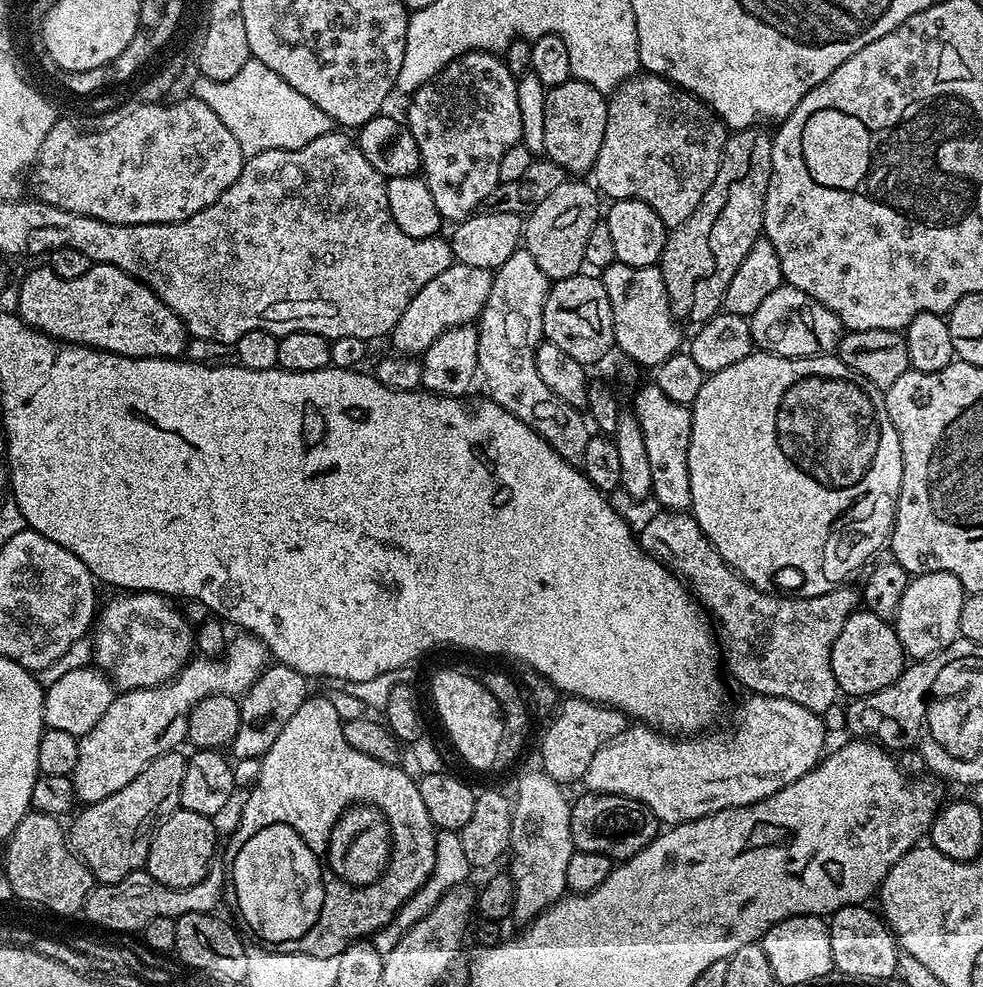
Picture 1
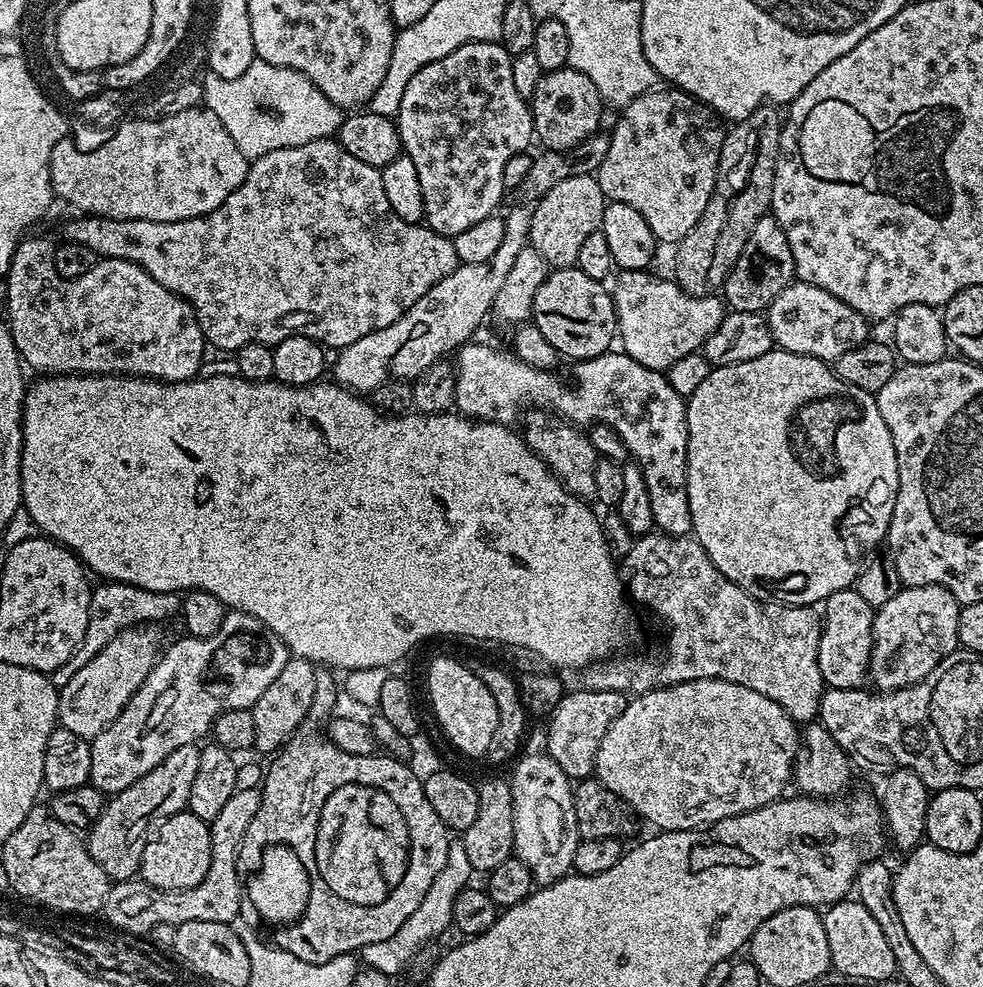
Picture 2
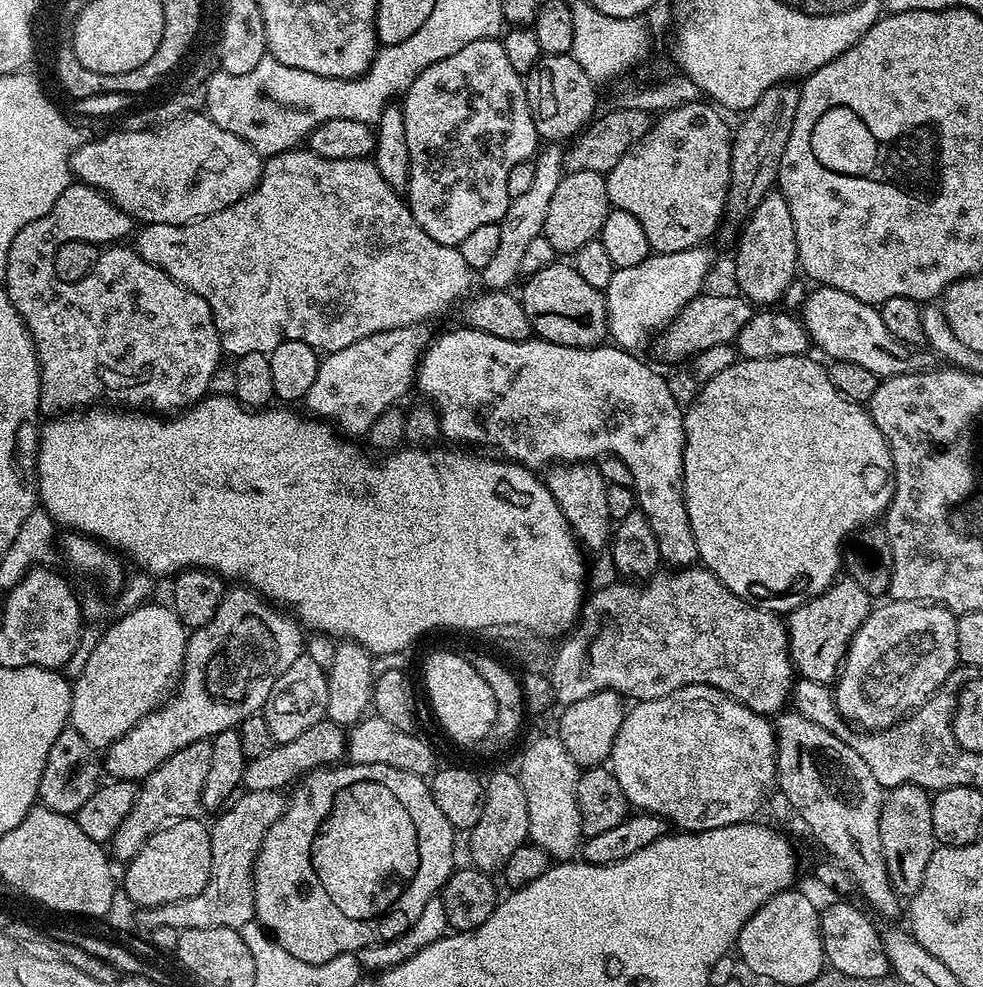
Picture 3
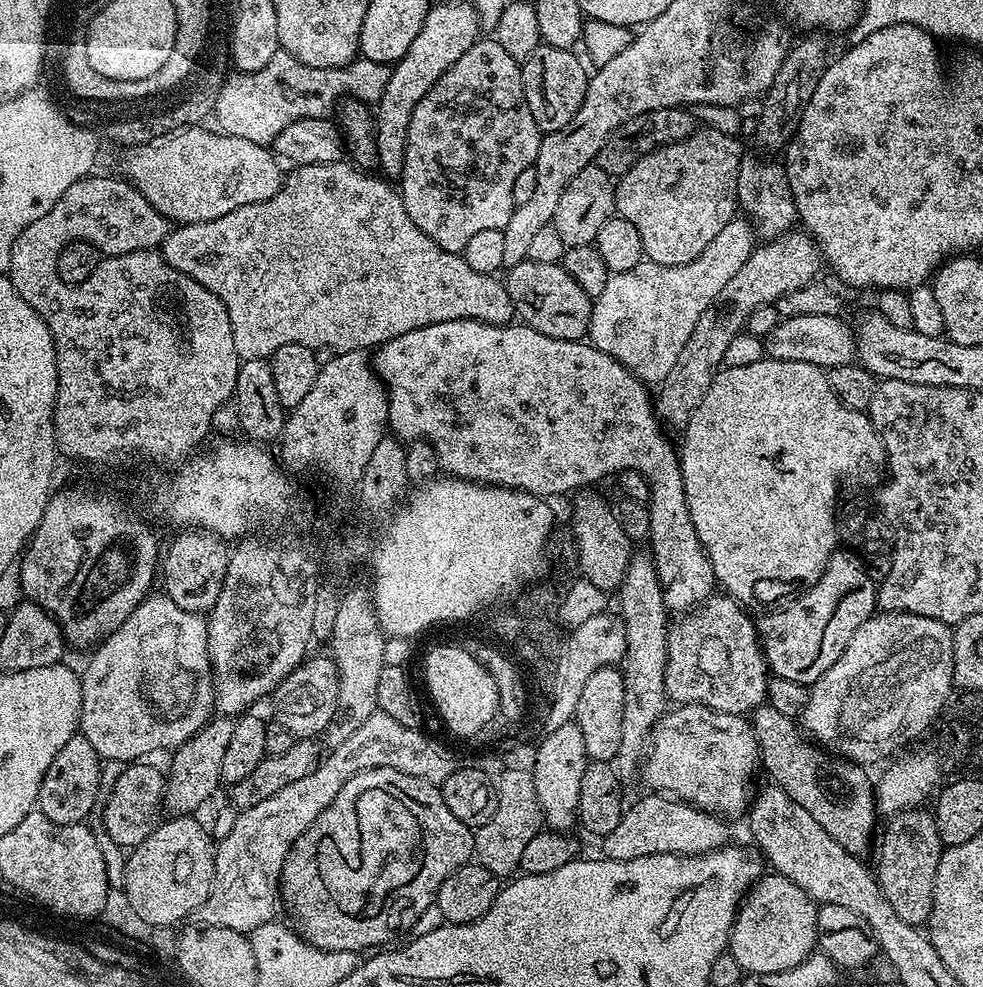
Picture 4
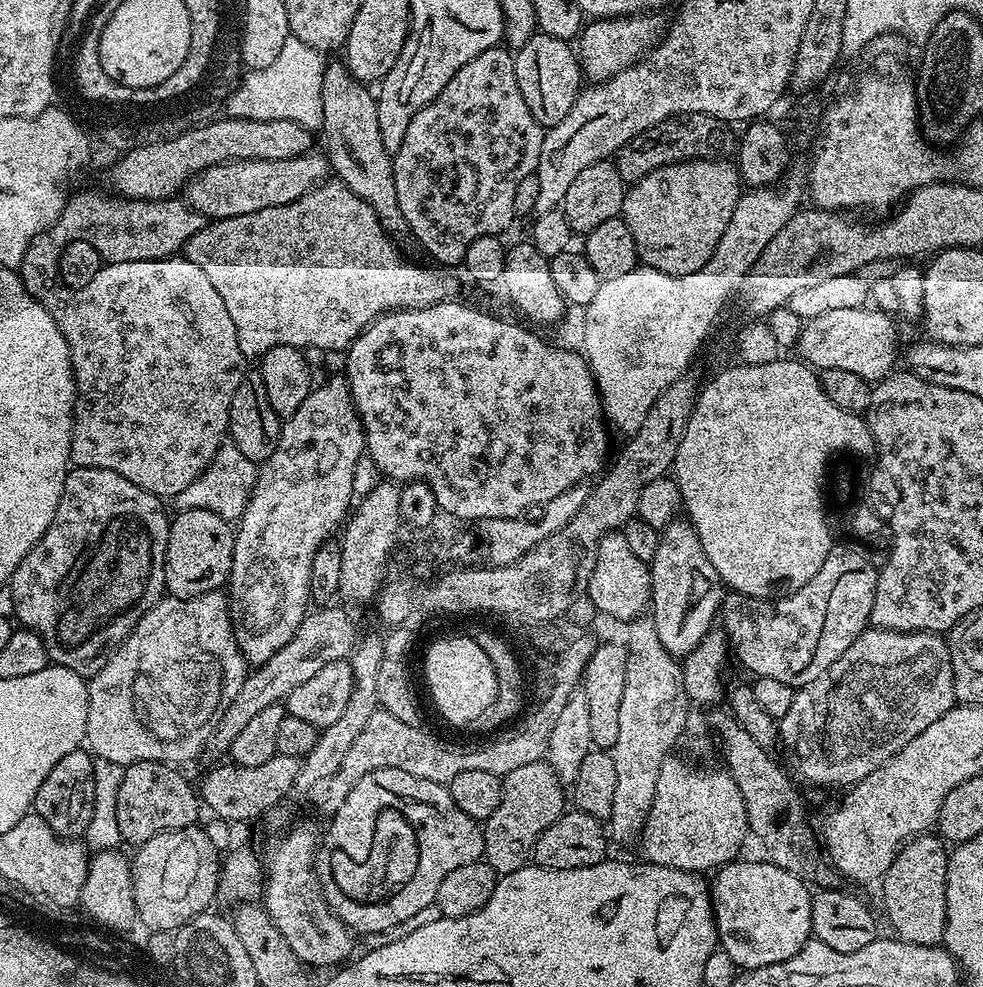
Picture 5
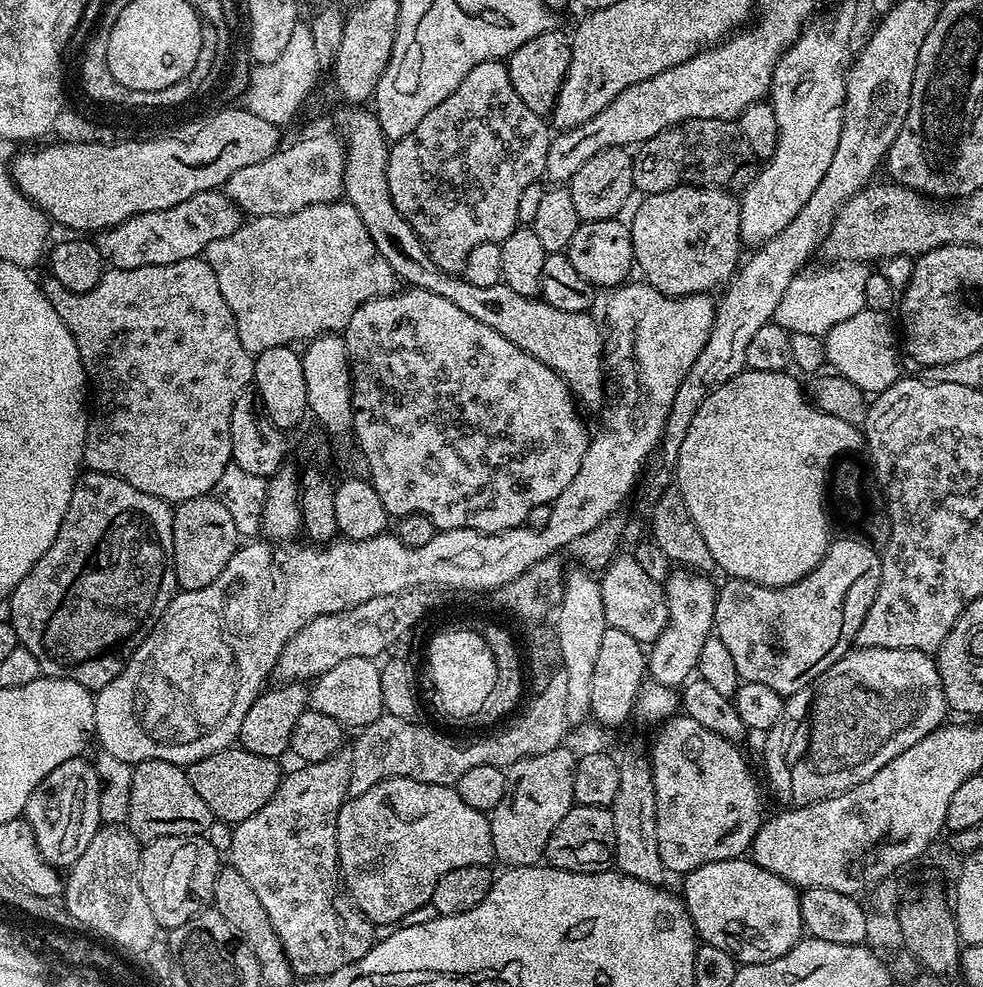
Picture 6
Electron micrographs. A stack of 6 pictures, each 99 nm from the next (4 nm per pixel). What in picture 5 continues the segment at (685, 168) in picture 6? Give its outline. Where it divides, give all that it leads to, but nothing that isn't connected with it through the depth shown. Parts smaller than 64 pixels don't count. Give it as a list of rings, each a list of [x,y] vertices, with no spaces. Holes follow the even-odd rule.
[[[682,114],[669,116],[658,122],[650,130],[638,134],[626,146],[616,151],[614,163],[618,174],[625,185],[638,183],[646,174],[658,170],[667,164],[676,164],[680,160],[706,160],[709,158],[728,158],[733,155],[738,140],[725,121],[714,118],[710,114]]]

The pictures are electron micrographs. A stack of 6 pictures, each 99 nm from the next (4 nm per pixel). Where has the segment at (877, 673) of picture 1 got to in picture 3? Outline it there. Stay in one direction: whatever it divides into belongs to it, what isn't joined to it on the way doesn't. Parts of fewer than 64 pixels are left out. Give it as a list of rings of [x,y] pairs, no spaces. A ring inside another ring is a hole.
[[[847,578],[837,579],[820,596],[799,604],[787,613],[788,625],[788,653],[792,656],[792,667],[803,679],[828,684],[837,679],[838,673],[844,663],[844,655],[848,652],[848,644],[853,634],[860,629],[862,622],[868,617],[870,611],[870,597],[858,582]]]

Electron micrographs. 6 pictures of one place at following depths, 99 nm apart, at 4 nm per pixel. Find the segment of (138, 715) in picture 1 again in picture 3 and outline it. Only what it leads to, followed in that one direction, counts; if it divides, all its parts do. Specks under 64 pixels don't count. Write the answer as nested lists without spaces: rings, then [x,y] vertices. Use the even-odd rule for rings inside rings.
[[[247,586],[229,587],[218,610],[214,610],[214,618],[189,635],[184,671],[175,685],[176,696],[169,695],[159,708],[146,714],[129,732],[122,734],[122,738],[109,746],[102,756],[103,771],[107,775],[109,772],[112,780],[140,782],[158,766],[162,766],[166,758],[190,746],[190,742],[211,740],[228,728],[236,728],[245,718],[257,715],[263,709],[266,698],[270,698],[270,690],[274,690],[274,682],[278,682],[278,678],[282,678],[282,674],[294,666],[305,648],[305,633],[287,611],[277,610],[259,592],[253,592]]]

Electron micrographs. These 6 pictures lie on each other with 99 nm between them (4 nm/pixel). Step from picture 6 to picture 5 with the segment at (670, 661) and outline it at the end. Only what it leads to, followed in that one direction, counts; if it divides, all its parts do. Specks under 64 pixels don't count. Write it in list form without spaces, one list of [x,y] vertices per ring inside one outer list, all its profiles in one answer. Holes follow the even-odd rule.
[[[677,518],[663,528],[659,533],[660,545],[654,553],[650,563],[652,573],[652,603],[650,605],[650,618],[658,630],[658,639],[662,646],[677,658],[688,656],[706,638],[706,634],[713,631],[718,613],[721,611],[726,595],[726,585],[720,579],[718,570],[714,570],[714,562],[706,558],[706,550],[702,550],[702,542],[694,530],[694,526],[687,519]]]

